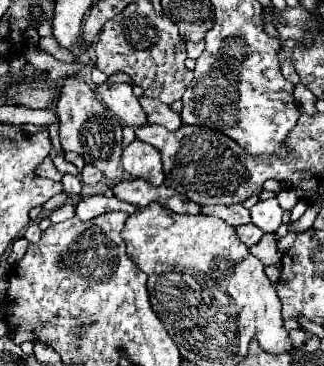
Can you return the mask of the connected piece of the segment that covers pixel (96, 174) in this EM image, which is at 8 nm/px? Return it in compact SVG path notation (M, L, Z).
M86 165L86 167L82 169L82 173L80 173L80 181L86 183L86 185L96 185L98 181L102 181L102 173L100 173L98 169Z

